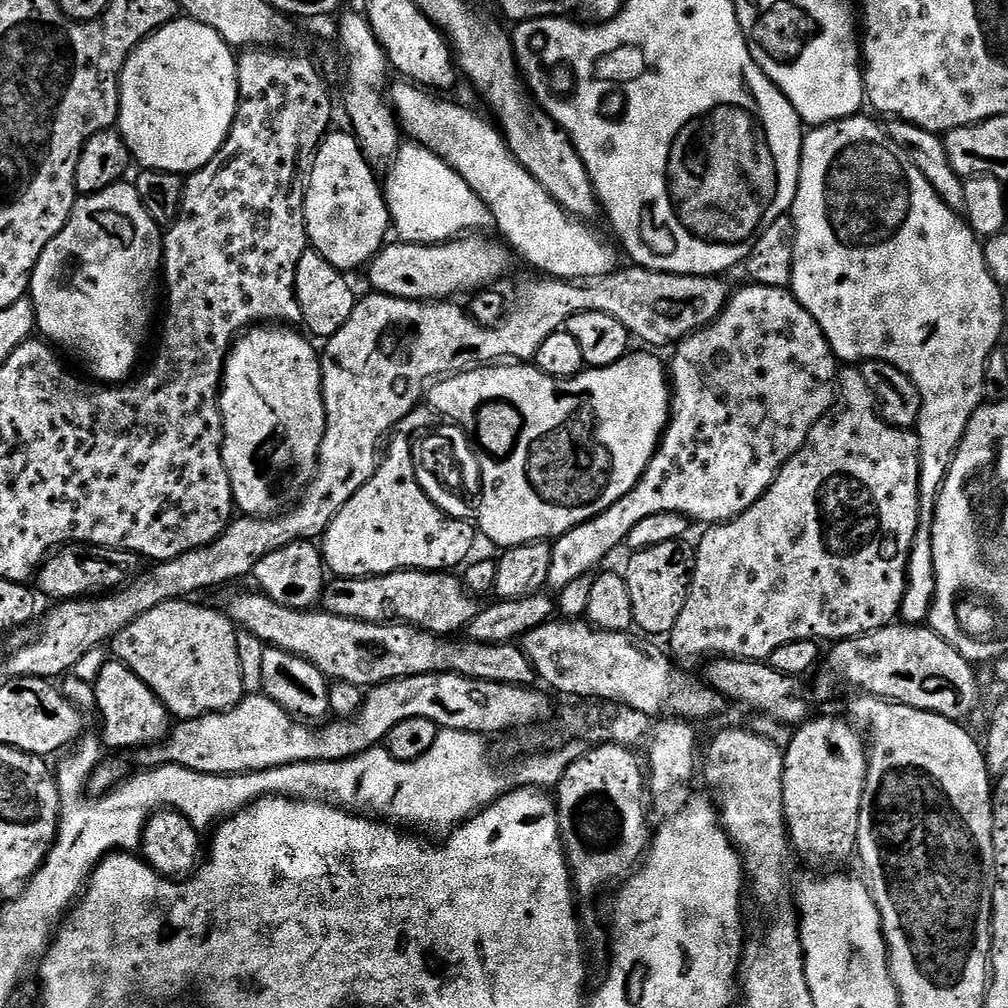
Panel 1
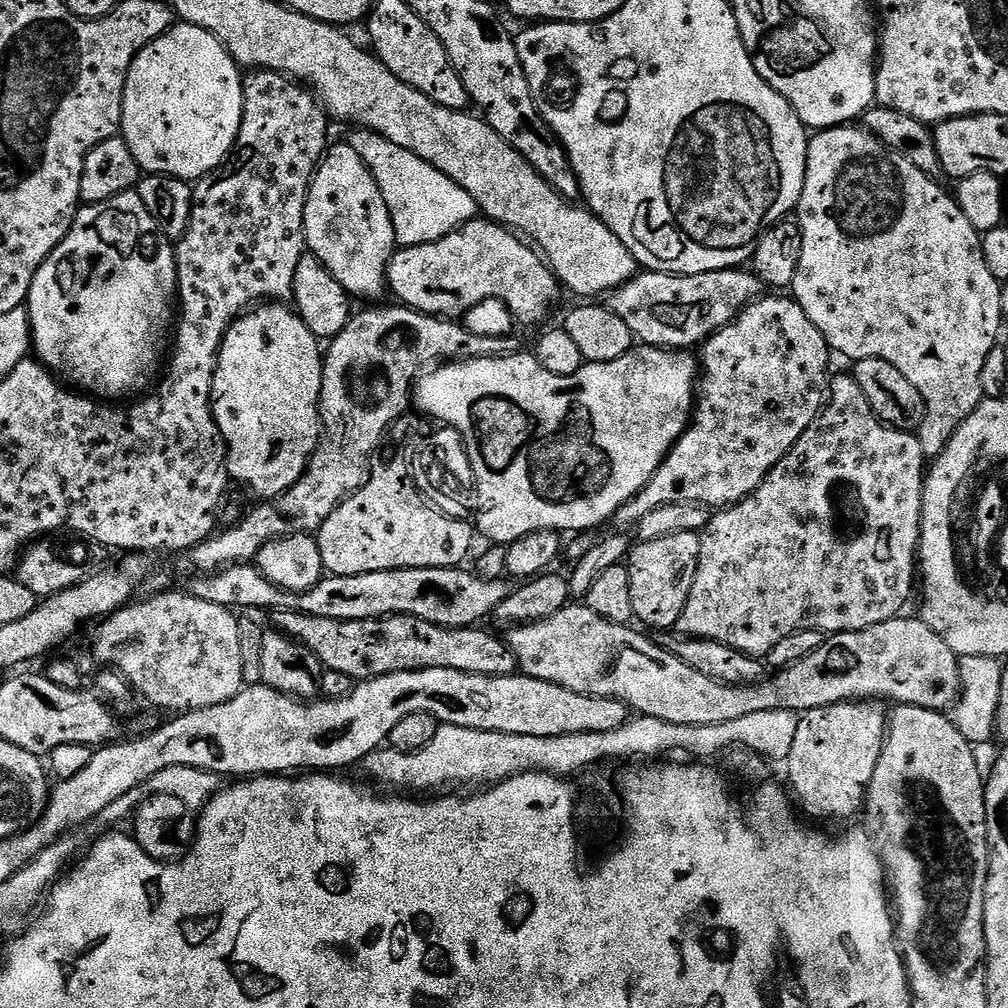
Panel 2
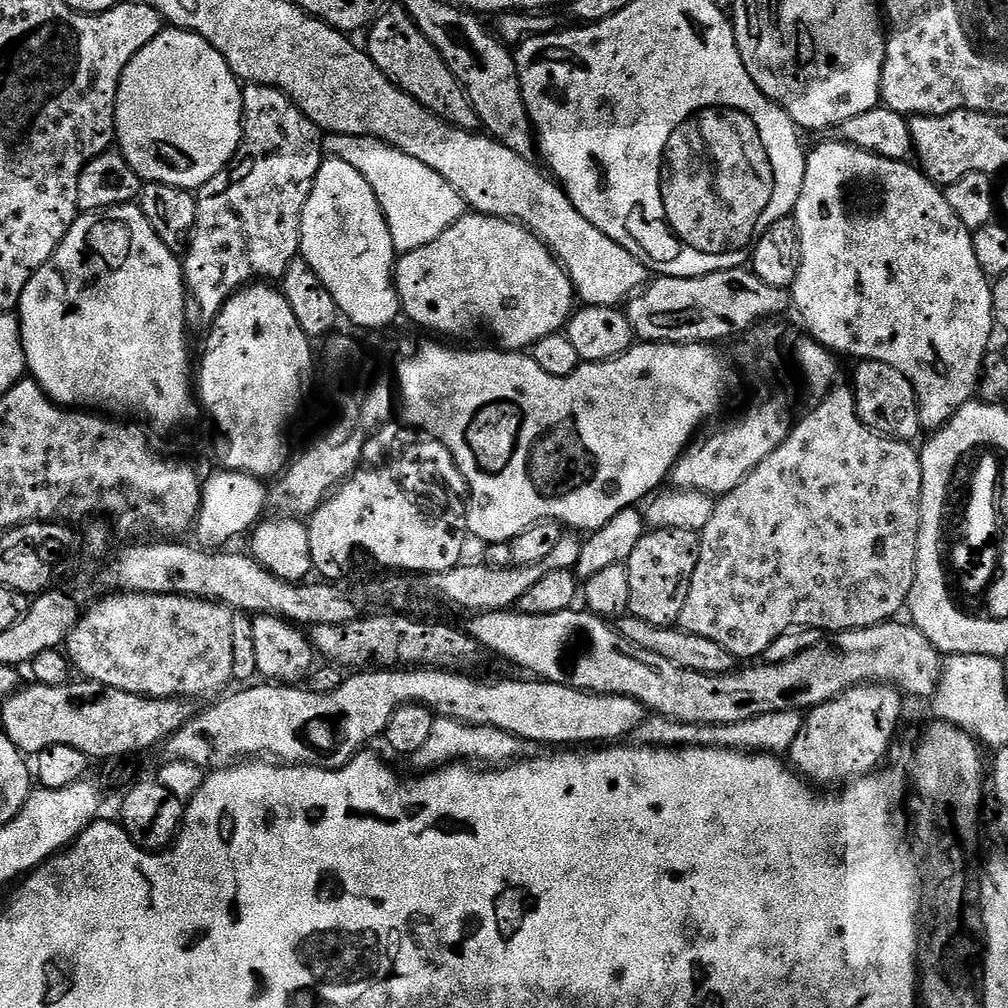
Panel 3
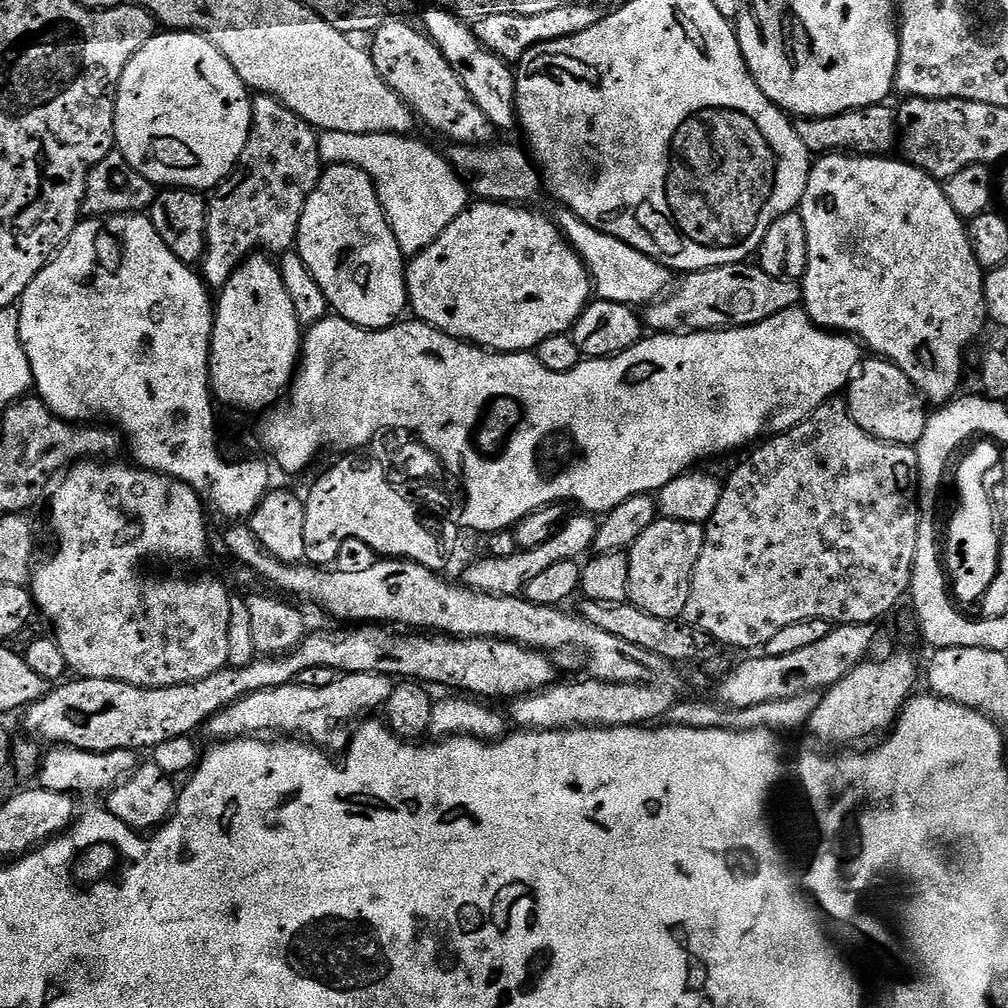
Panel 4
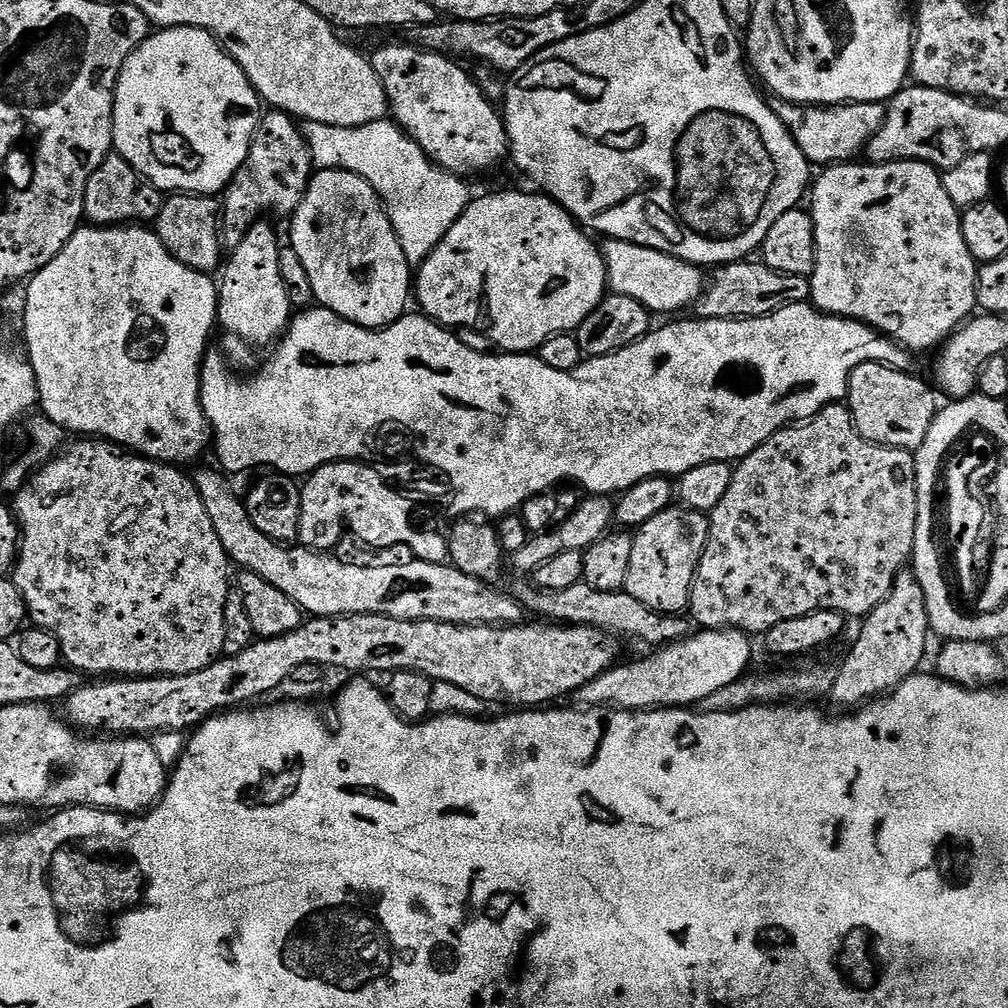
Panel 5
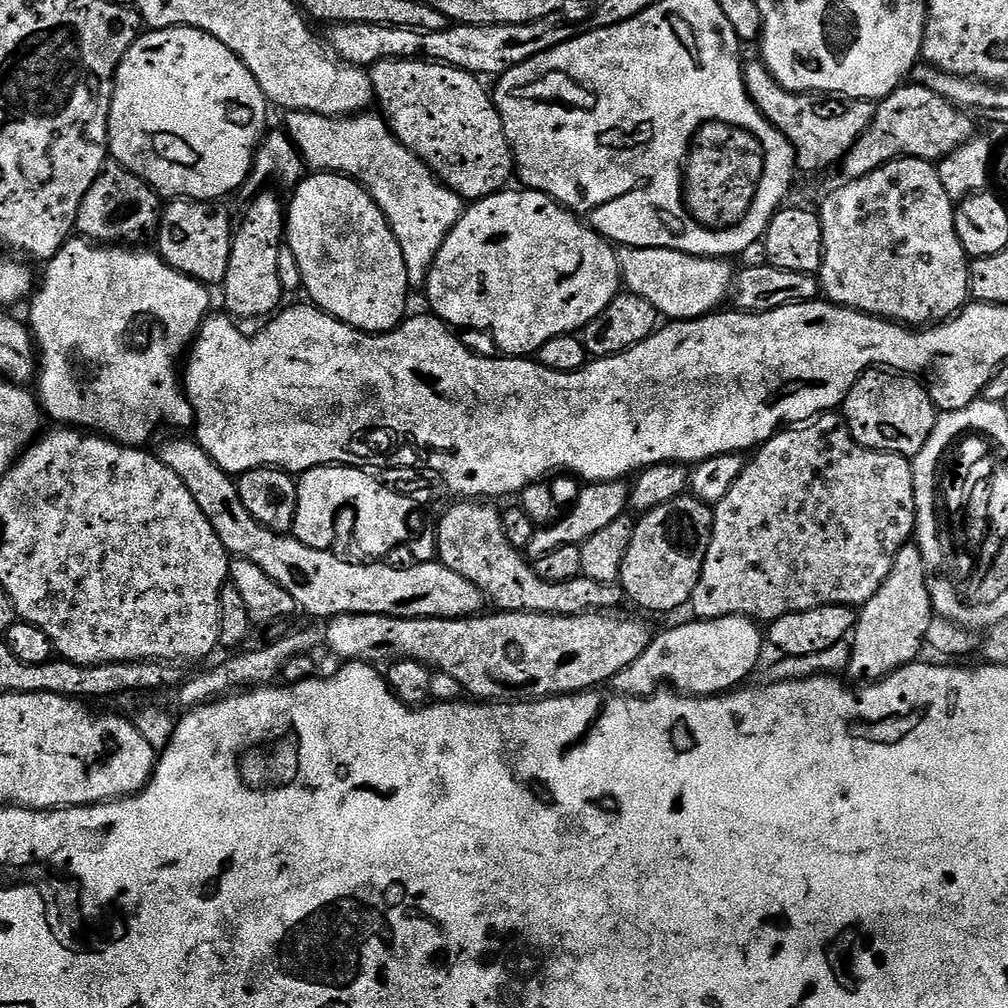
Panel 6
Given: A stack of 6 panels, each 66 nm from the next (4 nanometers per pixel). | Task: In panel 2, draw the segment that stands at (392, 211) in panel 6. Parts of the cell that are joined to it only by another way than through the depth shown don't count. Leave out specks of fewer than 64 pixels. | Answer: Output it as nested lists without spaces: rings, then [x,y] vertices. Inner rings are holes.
[[[353,132],[356,133],[347,137],[346,143],[360,155],[362,162],[378,182],[382,198],[386,198],[386,206],[390,210],[390,218],[396,231],[396,243],[400,248],[438,242],[438,238],[446,238],[446,234],[450,234],[455,228],[477,219],[478,209],[472,195],[458,186],[458,182],[442,174],[442,170],[376,132]]]

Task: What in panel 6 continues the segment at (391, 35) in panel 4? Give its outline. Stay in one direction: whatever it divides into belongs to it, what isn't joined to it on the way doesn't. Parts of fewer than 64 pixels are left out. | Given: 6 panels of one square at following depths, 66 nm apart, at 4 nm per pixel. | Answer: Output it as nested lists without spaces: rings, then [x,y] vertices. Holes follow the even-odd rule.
[[[379,60],[377,64],[371,65],[370,75],[372,77],[372,91],[374,93],[375,103],[380,103],[378,109],[379,115],[385,124],[392,131],[392,134],[398,138],[398,142],[402,142],[402,146],[406,146],[415,156],[423,162],[426,167],[440,179],[451,192],[457,192],[466,202],[475,202],[484,200],[487,196],[492,196],[495,192],[503,192],[509,187],[508,179],[513,179],[514,165],[512,163],[512,147],[506,138],[506,130],[502,126],[502,118],[496,109],[496,101],[483,88],[481,81],[473,76],[470,72],[463,72],[457,68],[451,68],[445,64],[433,64],[431,60]]]

